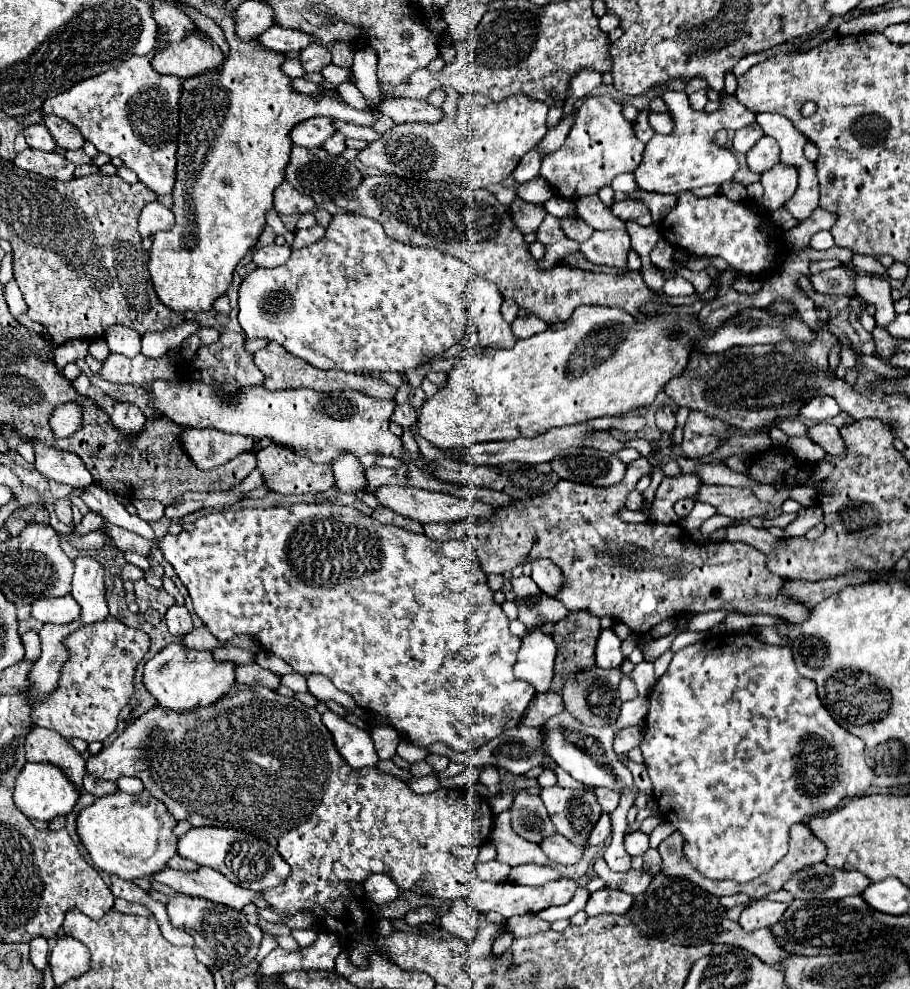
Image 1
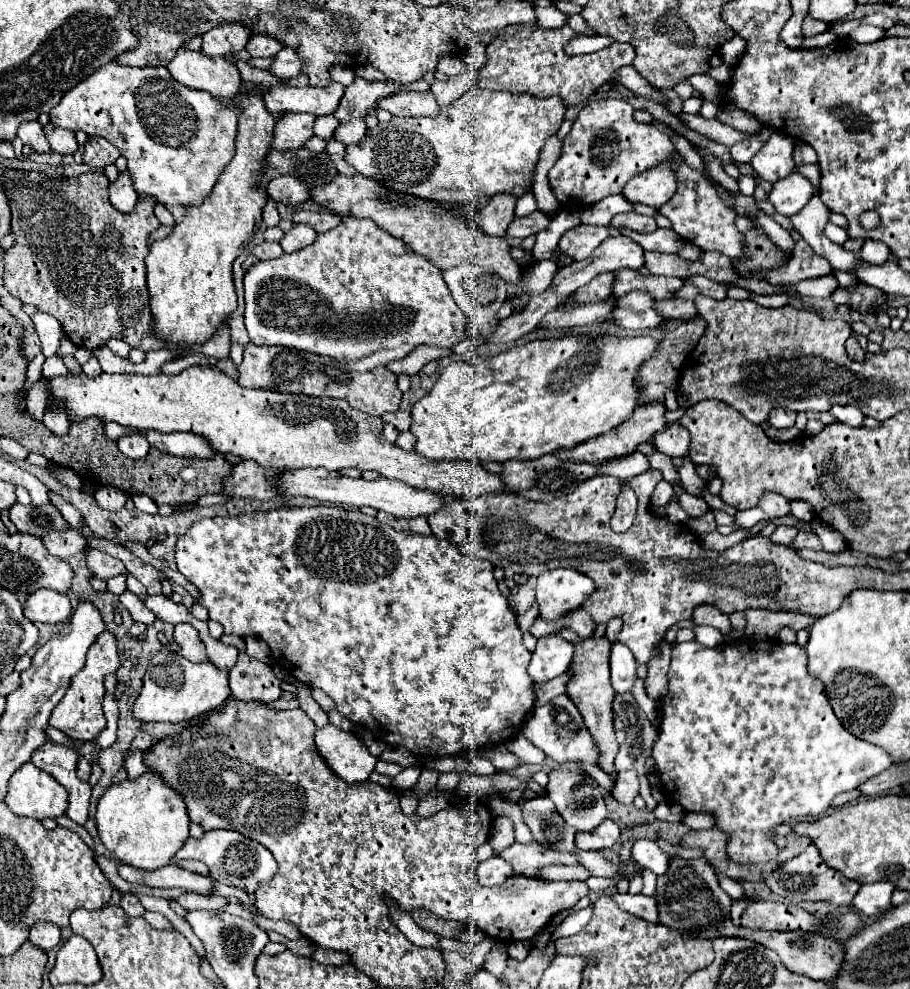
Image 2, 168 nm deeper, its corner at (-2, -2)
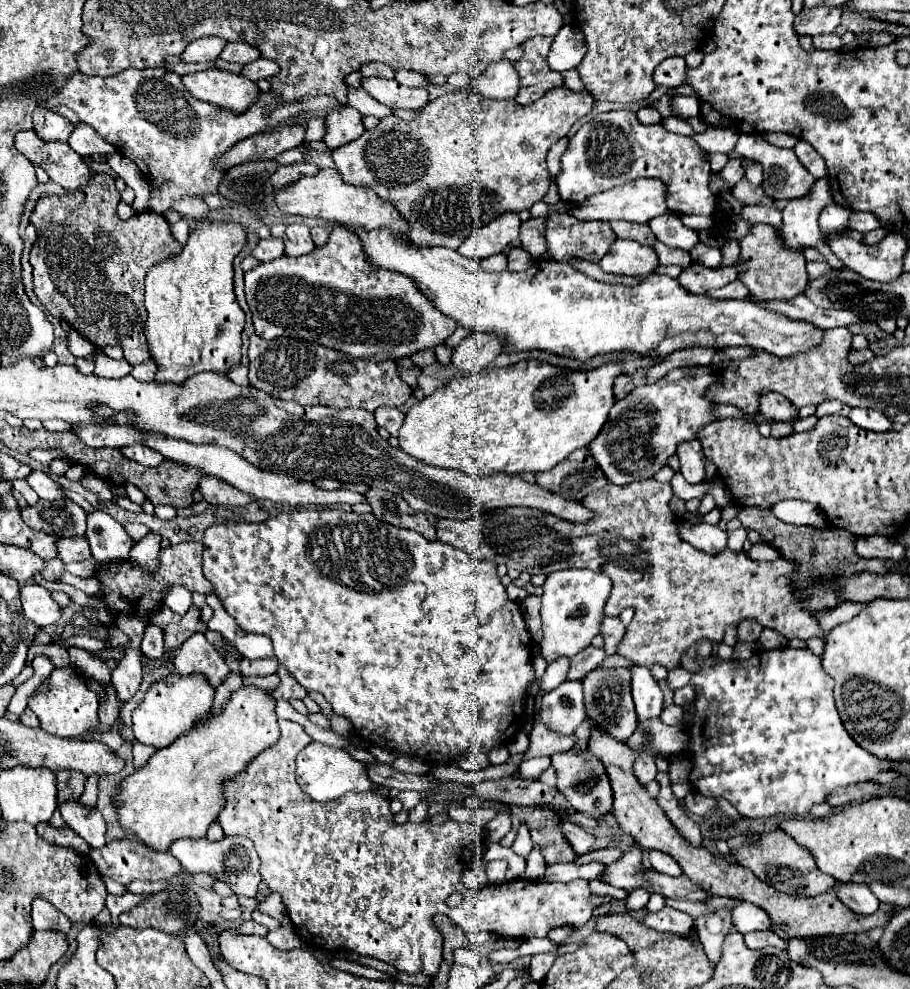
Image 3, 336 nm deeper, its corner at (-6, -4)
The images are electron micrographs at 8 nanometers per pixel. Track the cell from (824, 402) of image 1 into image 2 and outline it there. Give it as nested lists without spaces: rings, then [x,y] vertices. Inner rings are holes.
[[[834,406],[830,410],[830,414],[840,420],[842,424],[848,424],[848,426],[864,426],[864,414],[856,408],[856,406]]]

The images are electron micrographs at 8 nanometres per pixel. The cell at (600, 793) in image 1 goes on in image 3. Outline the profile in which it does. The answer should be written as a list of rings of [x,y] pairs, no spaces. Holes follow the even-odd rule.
[[[642,754],[636,758],[634,762],[634,776],[638,778],[640,784],[648,784],[656,778],[656,764],[654,764],[654,756],[648,756],[648,754]]]

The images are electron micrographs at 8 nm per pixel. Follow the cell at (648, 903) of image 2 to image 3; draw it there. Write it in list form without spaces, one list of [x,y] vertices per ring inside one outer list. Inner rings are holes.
[[[664,906],[660,912],[646,912],[644,926],[654,928],[658,932],[672,932],[672,934],[688,934],[692,930],[692,916],[678,912],[670,906]]]

